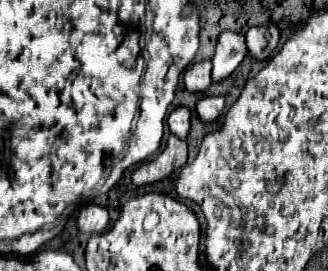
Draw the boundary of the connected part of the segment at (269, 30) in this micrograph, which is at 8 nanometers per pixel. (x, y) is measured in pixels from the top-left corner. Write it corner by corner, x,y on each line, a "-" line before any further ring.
270,24
270,26
254,26
246,32
246,44
248,44
248,52
256,58
256,60
266,60
278,46
278,36
280,30
278,26

